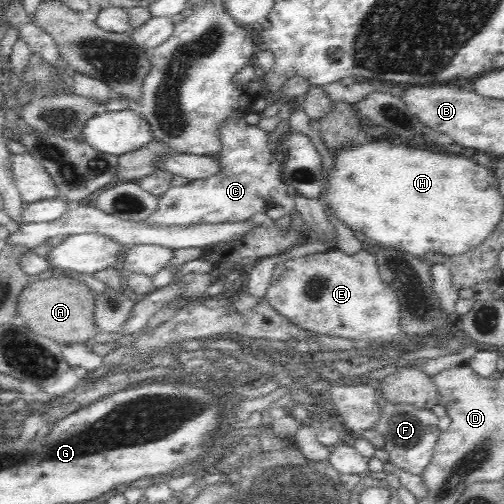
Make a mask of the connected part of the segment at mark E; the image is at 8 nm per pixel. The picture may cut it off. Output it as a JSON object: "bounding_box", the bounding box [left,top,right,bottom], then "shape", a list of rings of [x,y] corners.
{"bounding_box":[265,248,401,344],"shape":[[[364,248],[352,256],[340,249],[330,249],[277,264],[265,300],[290,322],[318,334],[342,336],[348,340],[370,340],[380,344],[391,342],[401,331],[399,295],[384,282],[376,266],[376,258]]]}

